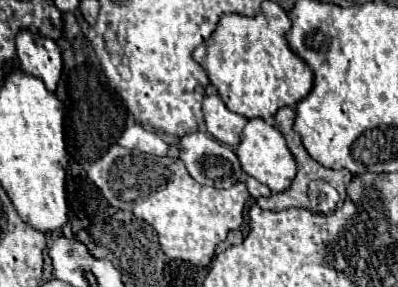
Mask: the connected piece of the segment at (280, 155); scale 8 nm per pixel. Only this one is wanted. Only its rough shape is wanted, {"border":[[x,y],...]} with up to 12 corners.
{"border":[[248,119],[236,155],[270,191],[288,189],[296,163],[284,137]]}

